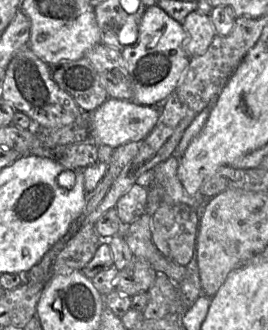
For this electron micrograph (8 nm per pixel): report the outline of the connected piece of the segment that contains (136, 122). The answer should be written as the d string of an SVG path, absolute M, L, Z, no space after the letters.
M108 97L90 115L89 137L97 146L115 149L128 142L142 142L155 127L159 118L158 106L143 106L133 100Z

